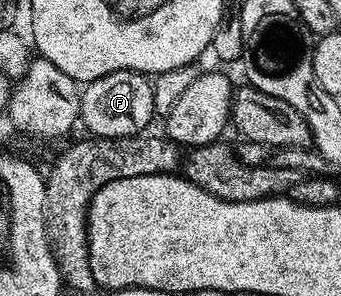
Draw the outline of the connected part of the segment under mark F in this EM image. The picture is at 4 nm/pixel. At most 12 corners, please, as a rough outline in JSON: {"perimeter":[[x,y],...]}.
{"perimeter":[[113,72],[81,89],[91,137],[145,133],[153,83]]}

